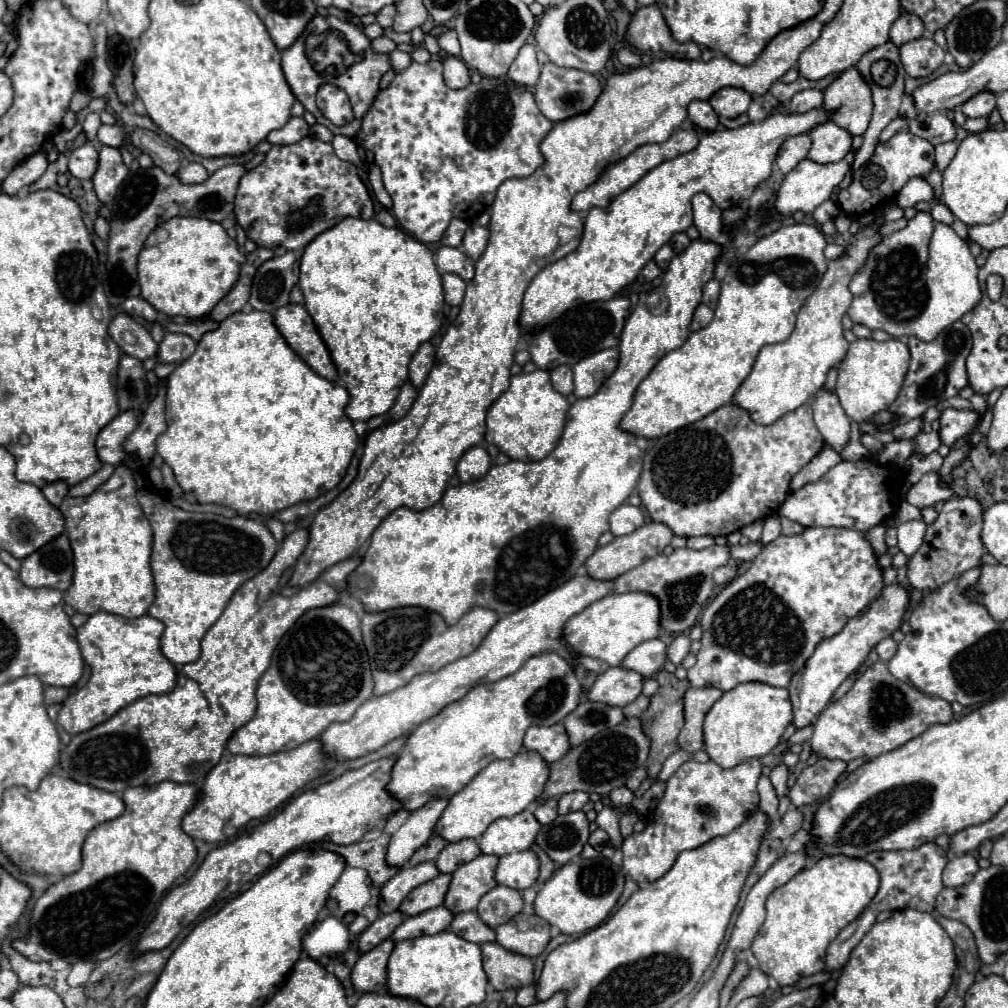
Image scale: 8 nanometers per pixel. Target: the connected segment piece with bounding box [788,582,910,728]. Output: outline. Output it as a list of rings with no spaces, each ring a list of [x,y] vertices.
[[[898,582],[888,584],[882,588],[882,594],[862,614],[848,620],[848,624],[836,636],[822,640],[816,646],[816,650],[808,658],[806,666],[792,676],[792,682],[788,686],[790,700],[794,706],[796,728],[804,728],[804,726],[812,724],[816,720],[816,716],[826,708],[826,704],[830,702],[836,688],[864,664],[870,650],[880,640],[892,636],[900,628],[902,618],[908,610],[908,602],[910,602],[910,596],[908,596],[908,590],[904,586],[900,586]]]

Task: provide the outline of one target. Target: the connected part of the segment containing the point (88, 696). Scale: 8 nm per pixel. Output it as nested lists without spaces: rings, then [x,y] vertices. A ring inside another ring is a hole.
[[[110,612],[92,614],[76,634],[82,658],[90,666],[92,674],[84,688],[70,694],[62,702],[56,722],[70,736],[74,736],[102,724],[134,700],[140,700],[148,694],[170,692],[176,684],[176,670],[160,652],[162,630],[164,624],[148,614],[140,618],[124,618]]]

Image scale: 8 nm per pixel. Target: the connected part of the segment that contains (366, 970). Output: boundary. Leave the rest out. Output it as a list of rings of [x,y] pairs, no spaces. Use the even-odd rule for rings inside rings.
[[[388,938],[370,952],[362,954],[352,970],[356,992],[384,992],[388,982],[388,956],[394,950],[394,940]]]

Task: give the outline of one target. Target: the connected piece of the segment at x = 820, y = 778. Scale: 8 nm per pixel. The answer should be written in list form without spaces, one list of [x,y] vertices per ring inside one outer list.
[[[820,758],[818,764],[804,768],[796,784],[788,792],[792,804],[806,806],[814,802],[824,802],[830,796],[840,774],[844,774],[844,770],[846,770],[844,760],[824,760],[824,758]]]

